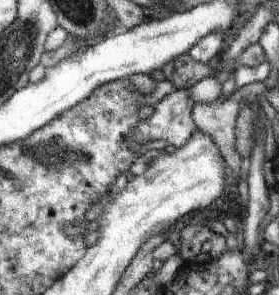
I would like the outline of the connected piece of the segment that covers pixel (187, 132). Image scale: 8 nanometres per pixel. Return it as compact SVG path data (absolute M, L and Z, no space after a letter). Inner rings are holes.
M189 89L175 90L167 94L153 106L153 114L147 120L140 120L135 130L135 142L143 145L148 141L165 140L167 144L181 148L197 132L192 120L192 109L195 100Z

